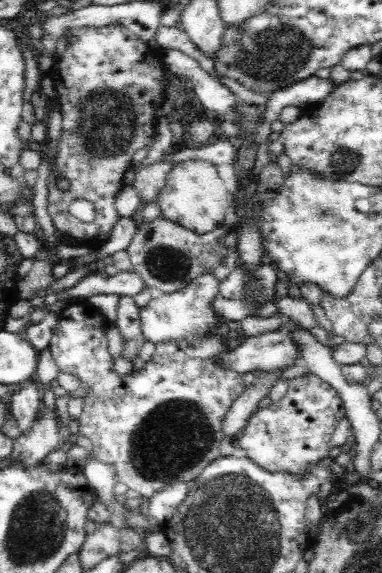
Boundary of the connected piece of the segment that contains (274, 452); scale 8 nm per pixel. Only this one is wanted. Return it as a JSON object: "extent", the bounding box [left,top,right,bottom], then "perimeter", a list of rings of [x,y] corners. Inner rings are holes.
{"extent":[234,373,346,479],"perimeter":[[[307,373],[303,376],[287,379],[287,386],[287,392],[285,392],[285,395],[282,396],[281,400],[278,402],[272,402],[273,404],[271,404],[269,408],[258,409],[253,416],[249,418],[246,426],[242,429],[241,433],[234,439],[234,441],[239,448],[245,450],[246,457],[249,460],[252,460],[254,464],[259,466],[259,468],[265,469],[266,472],[289,473],[293,475],[293,477],[297,477],[297,479],[303,479],[310,472],[312,467],[318,466],[324,458],[329,457],[329,442],[339,424],[339,421],[344,418],[346,413],[341,401],[341,397],[339,397],[339,393],[335,391],[335,388],[331,387],[329,383],[325,383],[325,381],[321,380],[321,378],[317,377],[317,375],[313,373]]]}

